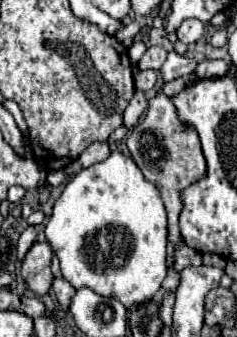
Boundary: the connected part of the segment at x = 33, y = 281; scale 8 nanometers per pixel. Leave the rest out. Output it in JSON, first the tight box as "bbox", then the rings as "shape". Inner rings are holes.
{"bbox":[21,241,53,295],"shape":[[[47,241],[33,243],[33,247],[27,251],[27,255],[23,259],[21,275],[27,283],[27,287],[35,295],[45,295],[51,289],[51,283],[53,283],[51,259],[53,259],[53,251]]]}

